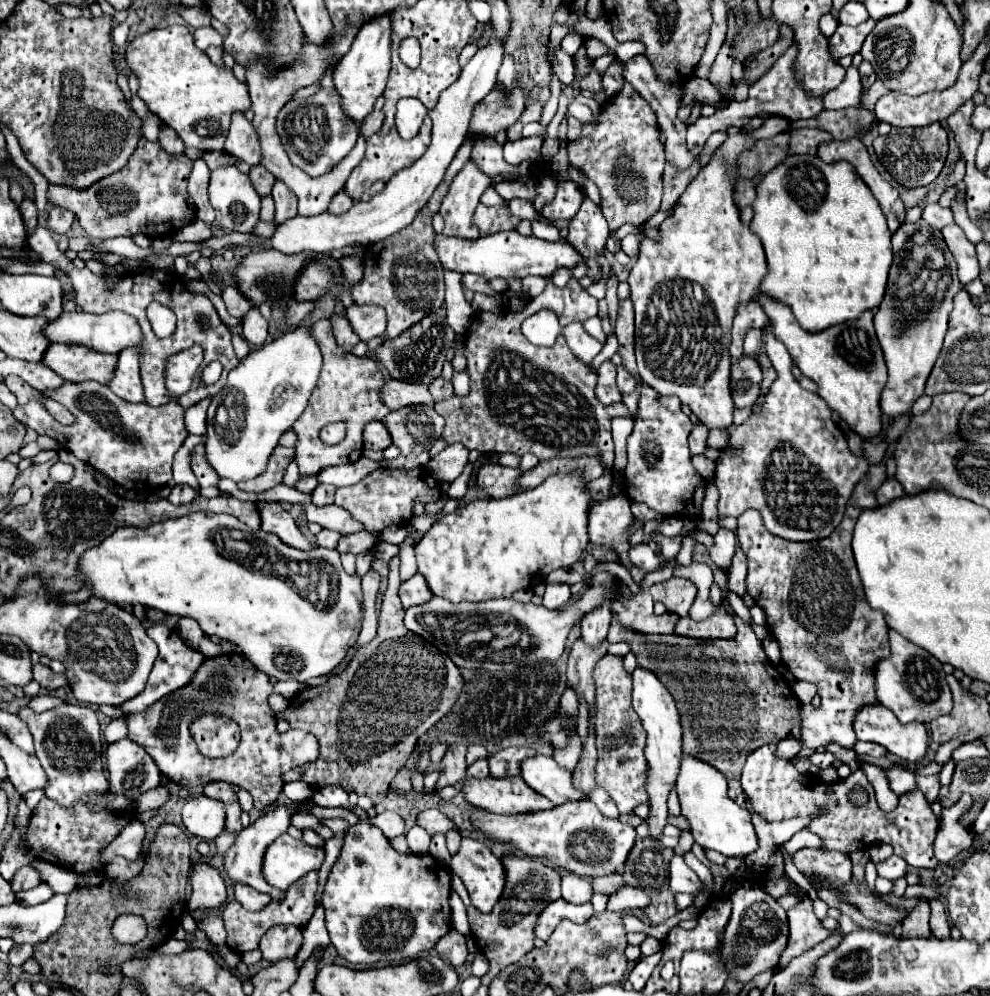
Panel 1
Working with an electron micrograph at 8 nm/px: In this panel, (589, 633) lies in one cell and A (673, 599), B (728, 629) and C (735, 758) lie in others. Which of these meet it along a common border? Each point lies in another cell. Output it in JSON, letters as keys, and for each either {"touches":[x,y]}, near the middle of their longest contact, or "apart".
{"A":"apart","B":"apart","C":{"touches":[609,626]}}

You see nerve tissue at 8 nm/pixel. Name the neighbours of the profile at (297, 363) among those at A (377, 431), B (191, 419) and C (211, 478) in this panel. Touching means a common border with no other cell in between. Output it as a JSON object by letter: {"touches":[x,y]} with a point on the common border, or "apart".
{"A":"apart","B":{"touches":[207,415]},"C":{"touches":[210,463]}}

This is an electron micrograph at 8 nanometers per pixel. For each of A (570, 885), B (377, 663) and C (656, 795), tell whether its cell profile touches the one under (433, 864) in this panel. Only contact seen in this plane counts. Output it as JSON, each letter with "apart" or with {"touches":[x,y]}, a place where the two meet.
{"A":"apart","B":{"touches":[334,784]},"C":"apart"}

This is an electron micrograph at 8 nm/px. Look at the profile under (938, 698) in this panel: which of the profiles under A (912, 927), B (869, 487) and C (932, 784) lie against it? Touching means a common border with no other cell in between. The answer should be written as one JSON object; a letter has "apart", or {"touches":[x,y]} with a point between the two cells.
{"A":"apart","B":{"touches":[878,660]},"C":"apart"}

